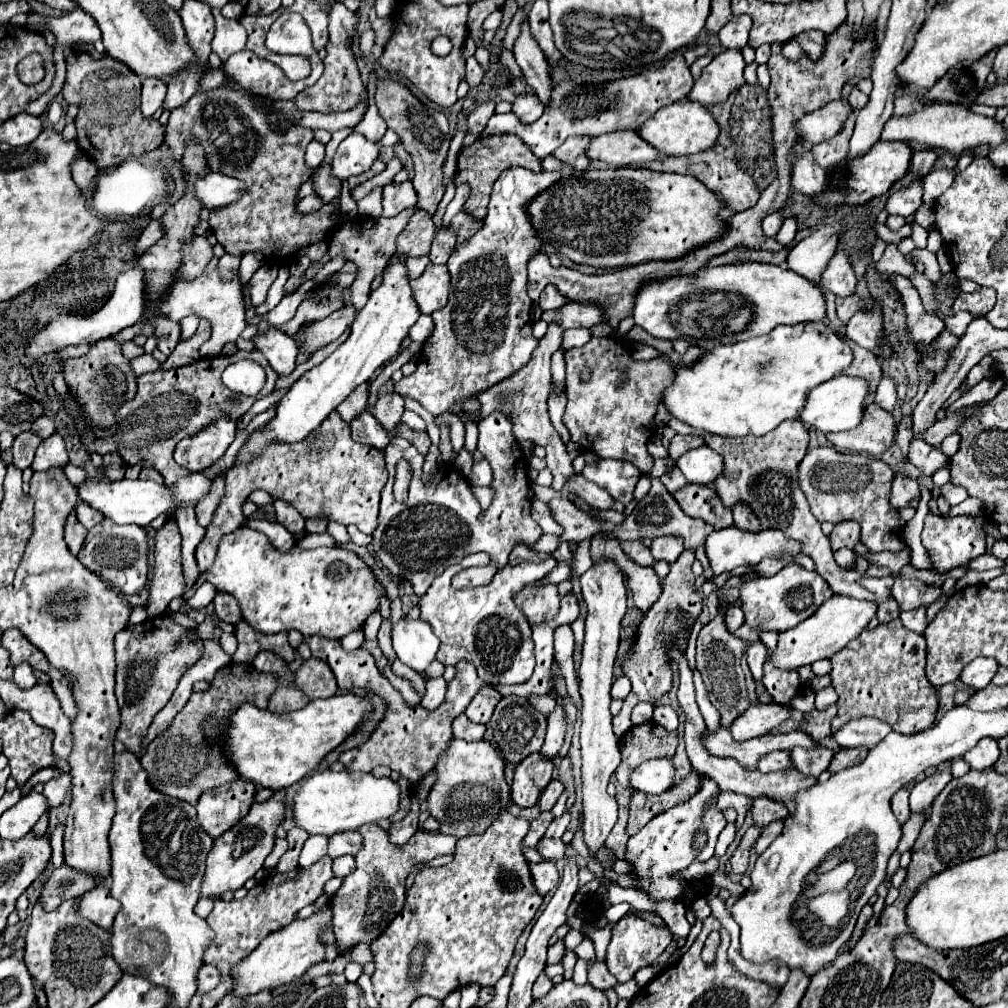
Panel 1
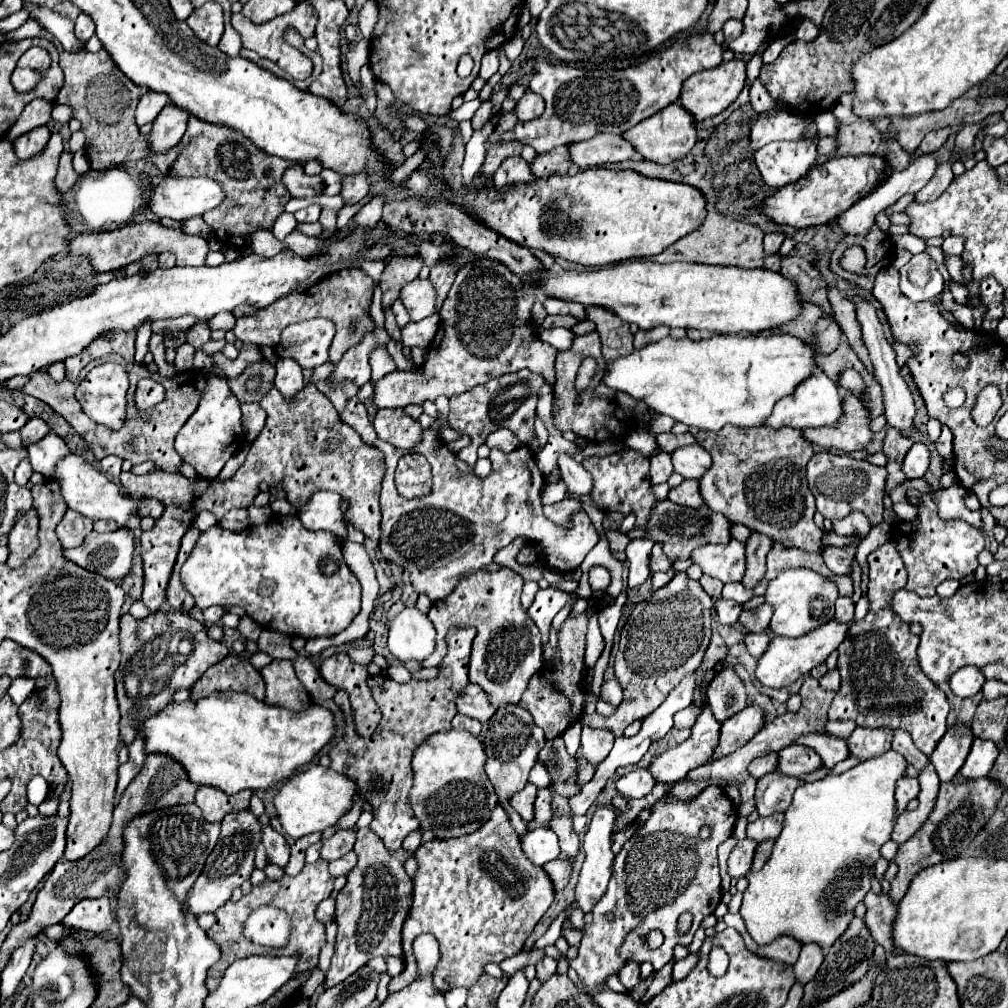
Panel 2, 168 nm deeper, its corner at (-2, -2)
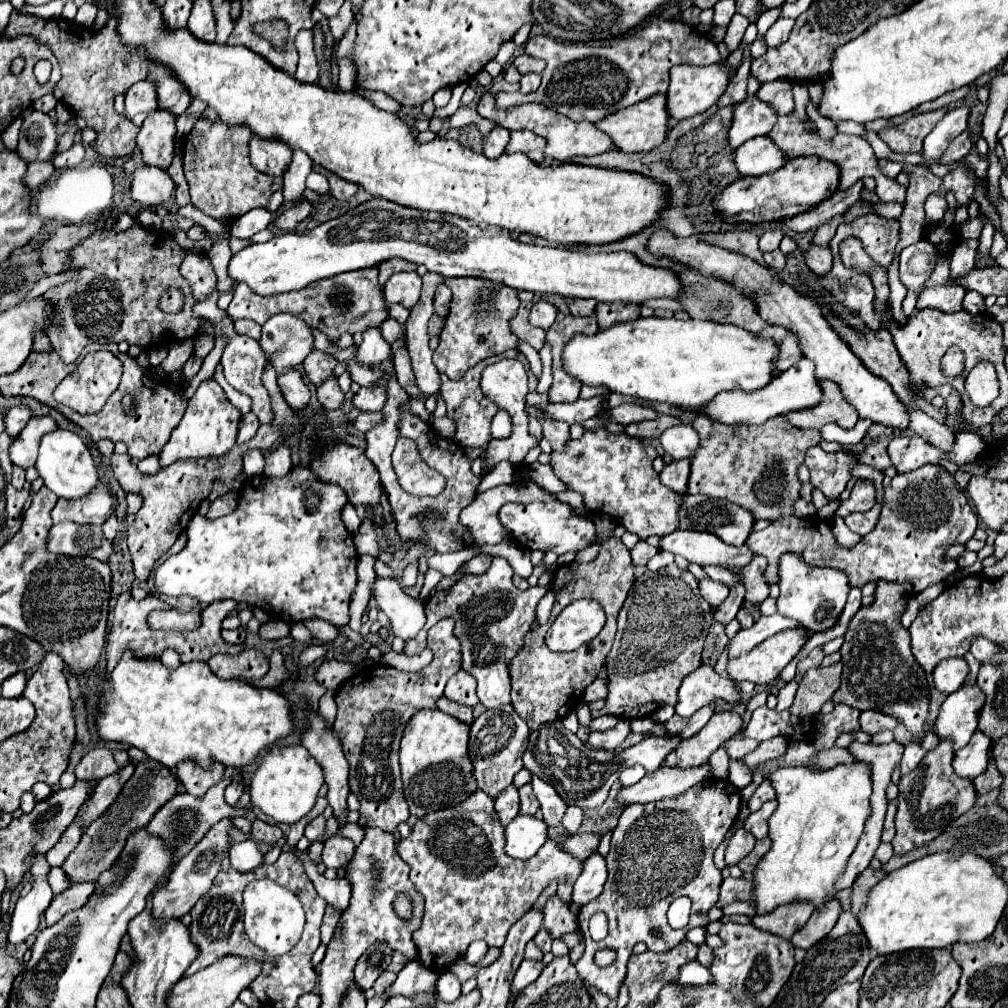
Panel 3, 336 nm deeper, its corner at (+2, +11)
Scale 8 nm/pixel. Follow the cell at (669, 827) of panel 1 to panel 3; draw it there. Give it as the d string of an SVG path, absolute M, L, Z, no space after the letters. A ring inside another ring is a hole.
M706 780L696 788L688 788L688 792L680 796L648 804L630 804L624 808L606 856L608 880L604 892L578 912L578 926L584 934L586 952L576 962L576 970L586 984L614 1000L626 978L626 964L636 942L644 942L652 952L668 952L684 940L688 930L710 924L708 912L716 904L722 884L722 874L712 858L714 850L724 840L724 834L734 826L734 820L740 814L740 804L742 796L734 784L728 780ZM680 896L692 900L692 918L688 926L674 930L666 920L666 912ZM598 910L608 916L610 924L610 932L602 942L594 942L588 934L588 920ZM652 928L662 930L662 938L652 936ZM602 948L618 952L612 966L598 968L594 964L594 954Z

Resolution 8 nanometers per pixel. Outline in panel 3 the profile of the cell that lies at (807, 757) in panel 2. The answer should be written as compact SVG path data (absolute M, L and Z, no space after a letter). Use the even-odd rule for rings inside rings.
M776 736L776 738L770 738L766 742L760 742L756 750L748 752L748 756L742 758L742 762L752 768L752 764L762 764L764 760L772 760L772 758L784 756L786 750L788 750L788 738Z

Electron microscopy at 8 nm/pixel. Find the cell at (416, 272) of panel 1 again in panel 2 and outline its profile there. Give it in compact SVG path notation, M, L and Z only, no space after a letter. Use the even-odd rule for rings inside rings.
M400 298L394 302L391 309L395 315L395 319L397 321L396 323L400 329L402 329L408 322L410 322L408 311L400 301Z

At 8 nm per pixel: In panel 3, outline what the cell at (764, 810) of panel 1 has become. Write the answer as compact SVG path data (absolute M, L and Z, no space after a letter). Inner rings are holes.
M772 800L772 802L766 802L758 812L750 814L744 822L744 828L756 838L756 840L762 840L768 836L768 818L774 814L778 802Z

